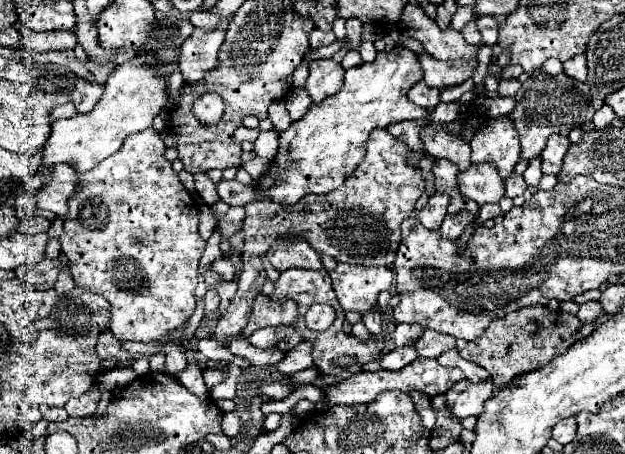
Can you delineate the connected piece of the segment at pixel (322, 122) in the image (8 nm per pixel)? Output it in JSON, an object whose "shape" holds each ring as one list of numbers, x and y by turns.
{"shape":[[393,49,391,53,381,51,377,53,377,59,373,63,363,63,355,69,347,69,345,83,339,93,327,97,323,103,313,103,299,121,293,121,287,131,279,133,279,151,273,159,273,185,265,189,265,197,279,203,281,207,289,207,307,193,329,193,337,189,345,181,345,177,363,161,369,133,377,127,387,127,389,123,423,117,429,117,431,121,461,121,465,109,462,109,459,103,440,102,432,111,425,111,423,107,417,107,407,99,407,91,421,79,423,69,419,65,417,55,409,49]]}

